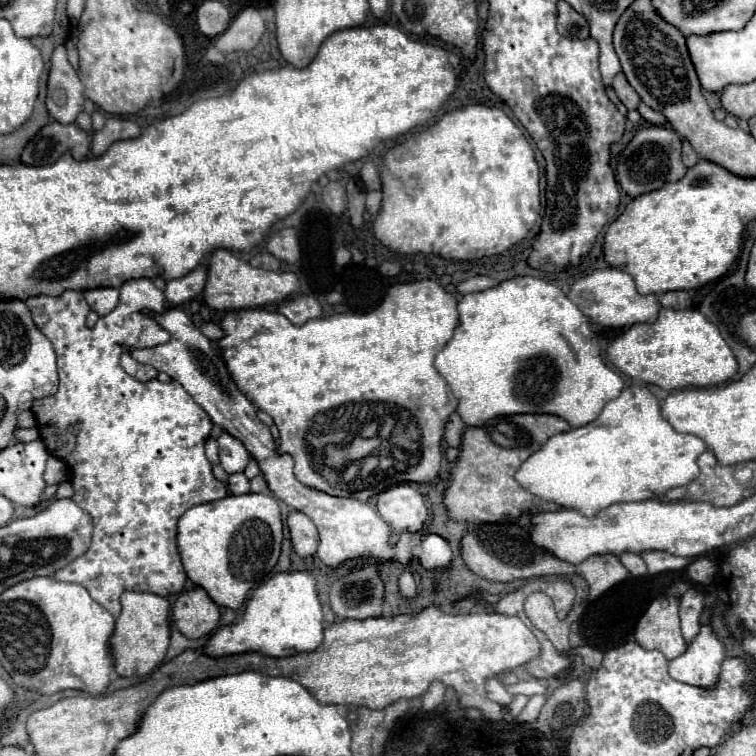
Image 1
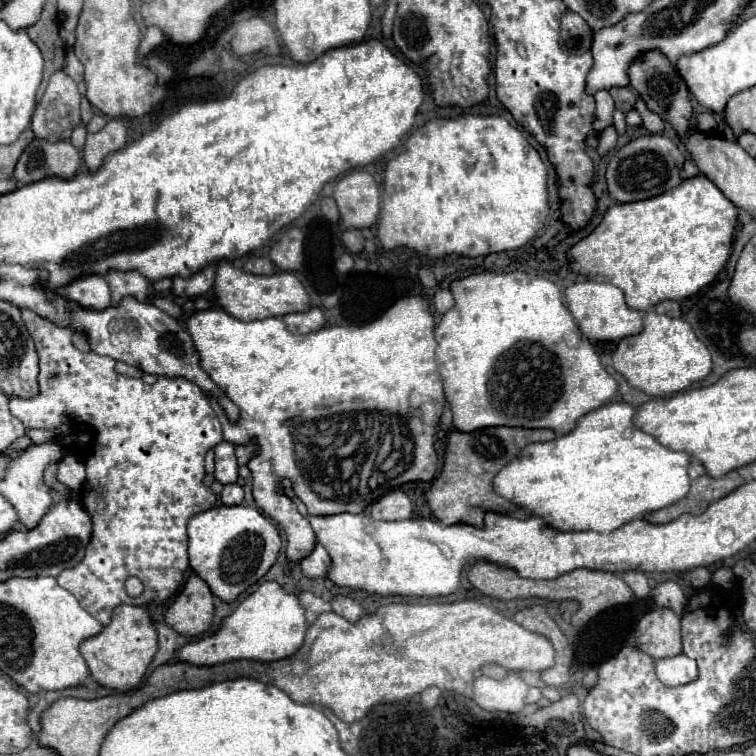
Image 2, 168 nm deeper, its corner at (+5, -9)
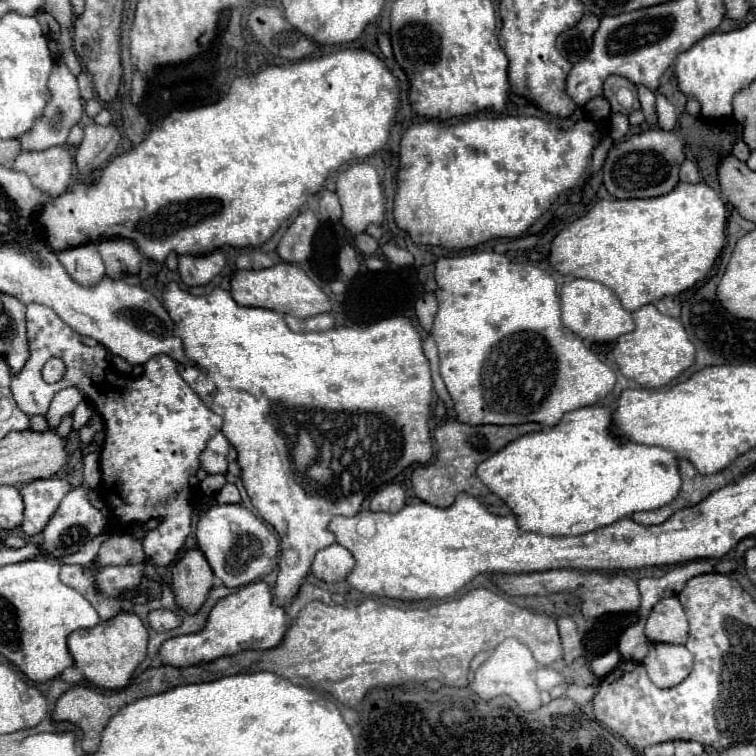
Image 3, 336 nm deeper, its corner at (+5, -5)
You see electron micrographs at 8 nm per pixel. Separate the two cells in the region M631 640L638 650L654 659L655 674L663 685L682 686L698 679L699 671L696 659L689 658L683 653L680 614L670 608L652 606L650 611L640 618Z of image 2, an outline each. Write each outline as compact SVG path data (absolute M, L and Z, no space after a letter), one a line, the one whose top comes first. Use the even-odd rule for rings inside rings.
M652 606L633 632L632 642L654 661L683 653L681 617L670 608Z
M684 653L655 661L655 674L663 685L682 686L698 679L699 671L696 659Z

